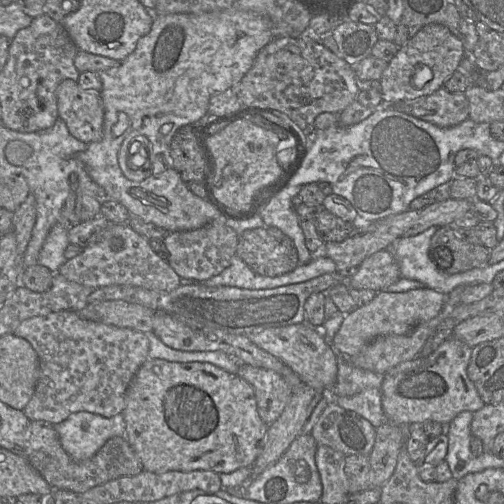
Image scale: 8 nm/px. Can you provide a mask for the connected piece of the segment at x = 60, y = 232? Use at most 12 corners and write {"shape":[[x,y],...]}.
{"shape":[[54,225],[39,253],[38,264],[52,273],[67,260],[69,227]]}

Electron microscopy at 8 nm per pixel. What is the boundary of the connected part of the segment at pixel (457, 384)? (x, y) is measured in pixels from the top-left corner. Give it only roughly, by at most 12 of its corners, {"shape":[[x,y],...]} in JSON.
{"shape":[[451,336],[380,387],[387,422],[450,423],[485,403]]}

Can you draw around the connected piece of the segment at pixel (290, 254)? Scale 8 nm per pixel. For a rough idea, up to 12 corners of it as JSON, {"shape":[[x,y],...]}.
{"shape":[[273,227],[245,230],[236,255],[257,274],[299,266],[293,241]]}

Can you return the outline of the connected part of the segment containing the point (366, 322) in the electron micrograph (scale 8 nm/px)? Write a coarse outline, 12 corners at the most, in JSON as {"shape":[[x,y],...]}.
{"shape":[[430,288],[377,292],[332,340],[343,357],[405,335],[441,312]]}

